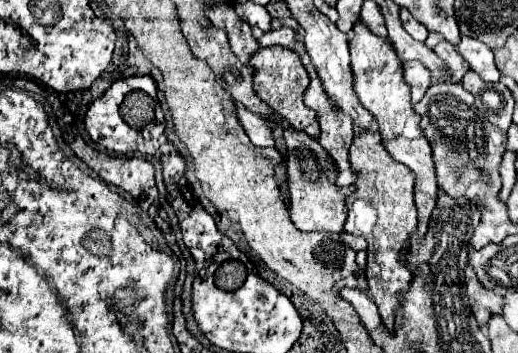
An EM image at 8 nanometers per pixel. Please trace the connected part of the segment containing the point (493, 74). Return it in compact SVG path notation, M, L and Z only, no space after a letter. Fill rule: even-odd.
M461 37L457 51L469 61L471 69L479 73L483 81L499 81L499 69L495 67L493 51L473 37Z

